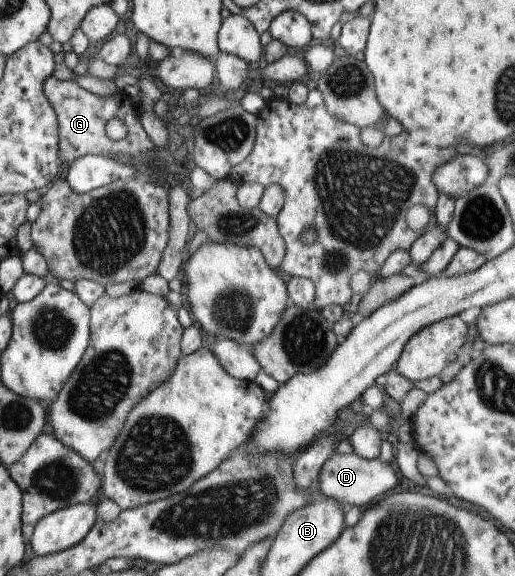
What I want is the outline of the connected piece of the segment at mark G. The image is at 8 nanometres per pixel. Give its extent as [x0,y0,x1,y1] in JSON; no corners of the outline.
[43,77,152,165]

